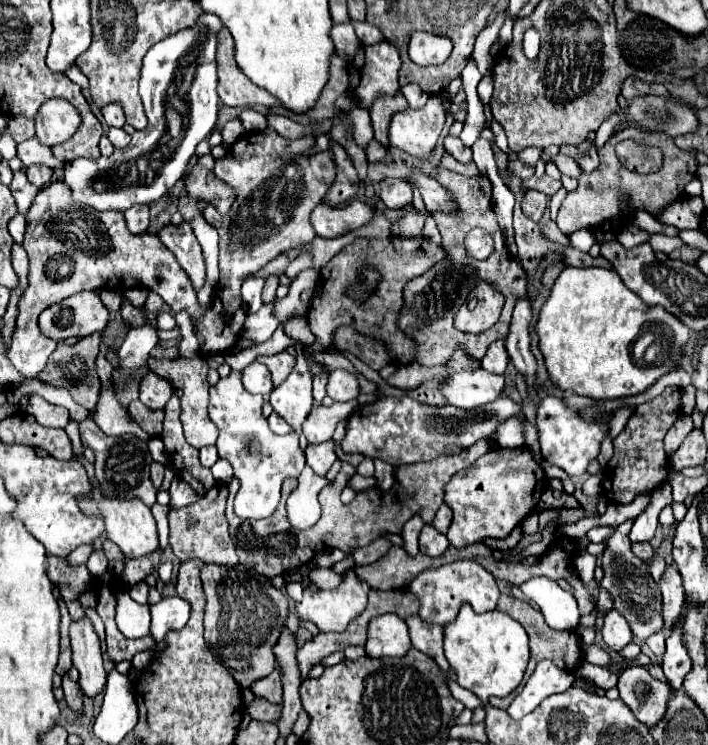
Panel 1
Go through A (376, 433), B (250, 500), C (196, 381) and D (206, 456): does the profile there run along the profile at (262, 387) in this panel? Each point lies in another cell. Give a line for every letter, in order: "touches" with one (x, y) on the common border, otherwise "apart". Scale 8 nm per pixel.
A: apart
B: touches (245, 387)
C: apart
D: apart

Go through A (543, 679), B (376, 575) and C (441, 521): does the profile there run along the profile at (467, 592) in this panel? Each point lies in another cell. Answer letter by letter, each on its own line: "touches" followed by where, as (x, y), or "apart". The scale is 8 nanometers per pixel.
A: apart
B: touches (421, 572)
C: apart

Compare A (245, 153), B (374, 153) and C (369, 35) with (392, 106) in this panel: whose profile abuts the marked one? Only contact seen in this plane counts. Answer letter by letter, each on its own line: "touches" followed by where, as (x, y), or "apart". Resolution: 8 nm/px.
A: apart
B: touches (380, 143)
C: apart

